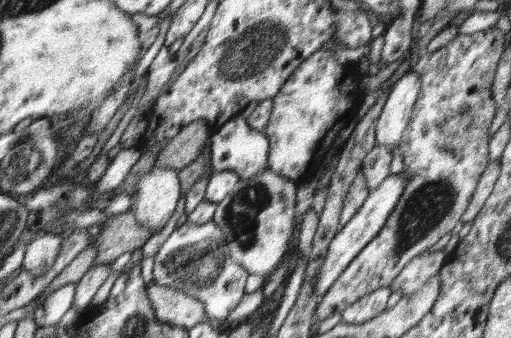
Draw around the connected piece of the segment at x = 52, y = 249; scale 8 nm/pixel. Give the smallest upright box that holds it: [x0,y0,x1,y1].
[22,229,62,277]

